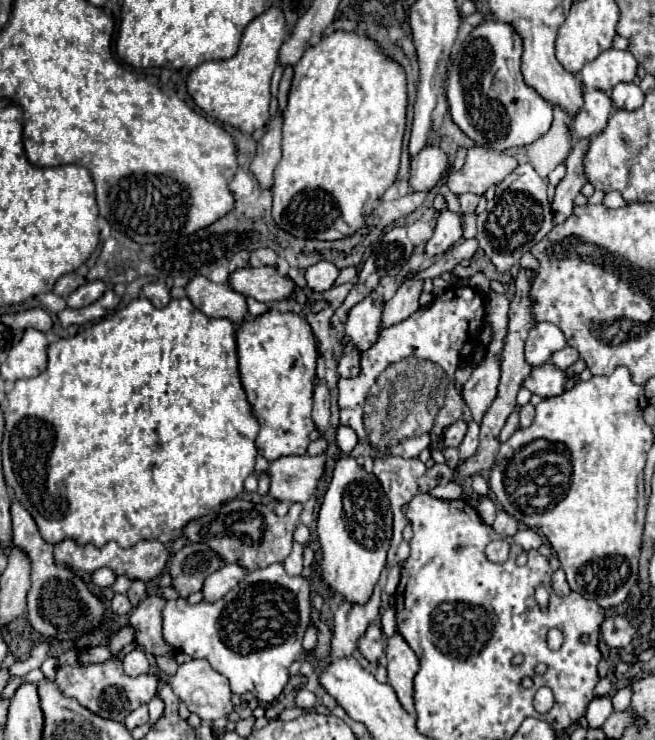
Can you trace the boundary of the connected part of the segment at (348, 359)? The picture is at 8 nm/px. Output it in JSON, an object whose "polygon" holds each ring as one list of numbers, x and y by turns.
{"polygon":[[346,344,346,350,340,358,340,364,338,364,338,372,342,378,354,378,360,374,360,350,352,344]]}

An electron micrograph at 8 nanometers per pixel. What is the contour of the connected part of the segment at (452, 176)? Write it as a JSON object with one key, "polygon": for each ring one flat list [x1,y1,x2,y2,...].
{"polygon":[[472,146,468,148,464,166,458,172,450,172,446,184,456,196,466,192,482,196,490,186,500,184,516,166,516,158,500,154,490,146]]}

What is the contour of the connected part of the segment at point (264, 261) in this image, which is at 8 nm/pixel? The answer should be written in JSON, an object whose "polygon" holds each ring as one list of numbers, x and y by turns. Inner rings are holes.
{"polygon":[[258,248,250,252,250,266,260,268,260,266,276,266,278,256,270,248]]}

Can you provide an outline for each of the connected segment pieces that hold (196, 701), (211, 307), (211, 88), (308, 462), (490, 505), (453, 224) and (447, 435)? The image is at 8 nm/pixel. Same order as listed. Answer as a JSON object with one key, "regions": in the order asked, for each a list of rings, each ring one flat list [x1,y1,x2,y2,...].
{"regions":[[[190,660,186,664,180,664,178,672,170,680,170,686,176,692,176,696,186,702,188,710,198,714,204,722,214,722,222,716,228,716,234,710,234,704,230,700,232,692,230,692,230,684,228,684,226,676,218,674,208,664,208,660]],[[196,276,186,286,186,294,192,304,210,318,228,318,234,324,242,324,248,316,246,298,226,284,214,284,204,276]],[[270,6,256,16,242,32,240,50,230,60,202,62,188,76,188,92,198,108,210,118,240,128,244,134,254,134,270,120,270,80,278,62,278,50,286,38,286,20,280,8]],[[282,456,270,462,264,474,270,476,268,494,276,502,306,502,324,476,324,456]],[[482,498,480,504,478,504,478,516,484,524,492,526,492,522,496,518,496,504,490,498]],[[442,212,436,220,436,228,434,228,434,236,426,242,424,252,428,256,436,256,446,252,454,242,458,242,462,238,462,224,460,224,460,214,456,212]],[[458,420,458,422,450,424,444,430,444,436,442,436,444,446,460,446,460,442,462,442,462,438,466,434,466,428,468,428,468,424,464,420]]]}

